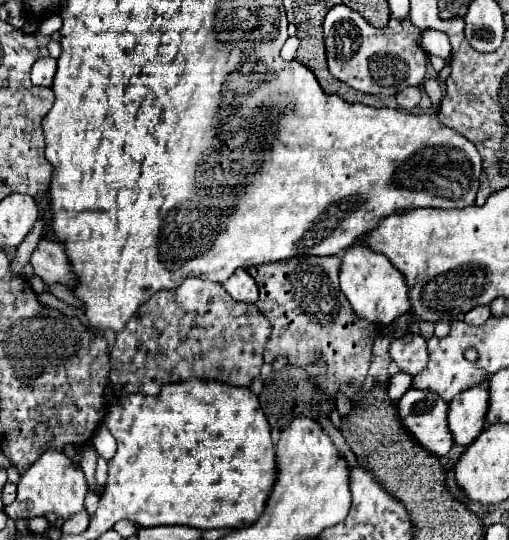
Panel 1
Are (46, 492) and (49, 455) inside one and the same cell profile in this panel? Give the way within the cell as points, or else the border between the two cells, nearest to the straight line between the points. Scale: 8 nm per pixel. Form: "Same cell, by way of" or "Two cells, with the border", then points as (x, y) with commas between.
Same cell, by way of (54, 474)

